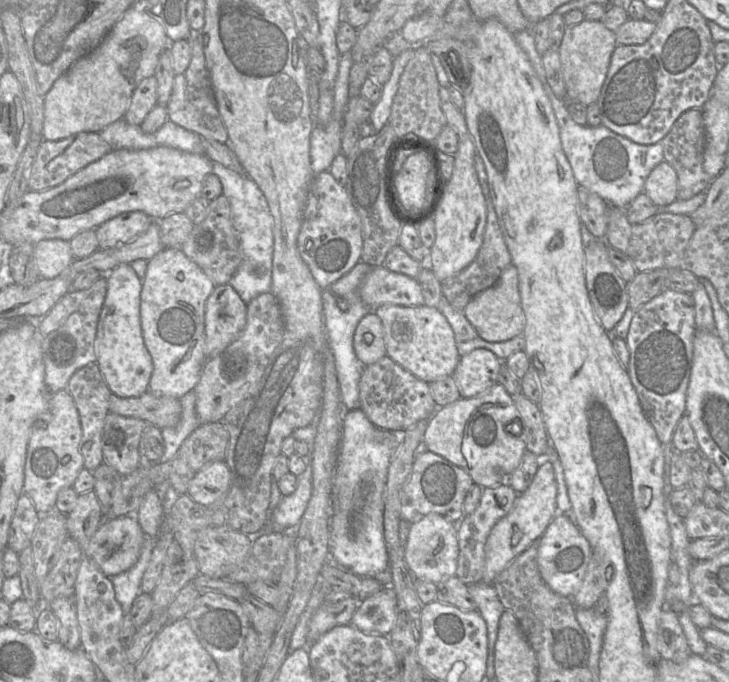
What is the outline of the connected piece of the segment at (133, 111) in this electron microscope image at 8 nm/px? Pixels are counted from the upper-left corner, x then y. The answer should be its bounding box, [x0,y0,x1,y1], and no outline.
[123,76,156,126]

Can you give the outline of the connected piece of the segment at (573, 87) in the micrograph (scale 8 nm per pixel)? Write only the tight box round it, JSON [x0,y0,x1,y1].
[558,19,616,106]

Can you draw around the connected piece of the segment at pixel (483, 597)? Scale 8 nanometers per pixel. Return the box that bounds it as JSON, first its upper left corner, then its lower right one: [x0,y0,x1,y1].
[468,583,506,649]

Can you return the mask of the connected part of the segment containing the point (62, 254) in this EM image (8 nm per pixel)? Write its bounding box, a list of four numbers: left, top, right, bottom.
[34,239,74,279]

